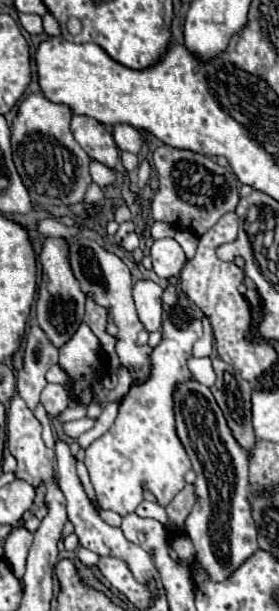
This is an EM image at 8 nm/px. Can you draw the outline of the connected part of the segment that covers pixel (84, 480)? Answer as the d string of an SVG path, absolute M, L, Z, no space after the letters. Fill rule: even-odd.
M77 462L77 473L83 488L85 488L85 492L87 492L87 494L89 494L89 498L93 500L93 496L95 496L95 494L93 494L93 488L91 488L91 484L89 484L88 471L83 462Z

